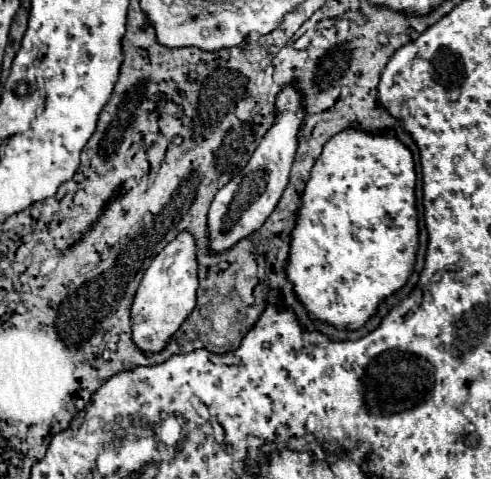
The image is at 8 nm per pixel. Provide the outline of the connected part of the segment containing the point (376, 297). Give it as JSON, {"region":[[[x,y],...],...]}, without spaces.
{"region":[[[346,129],[344,133],[332,137],[328,145],[324,145],[324,151],[312,169],[312,177],[302,197],[300,217],[296,219],[296,233],[292,233],[292,257],[288,259],[288,277],[294,283],[294,291],[314,319],[326,321],[338,329],[358,329],[376,313],[378,303],[386,295],[392,295],[396,289],[400,289],[406,283],[406,279],[414,271],[416,249],[418,249],[418,217],[416,217],[414,185],[416,185],[416,171],[414,171],[412,153],[396,137],[372,137],[366,133],[356,133],[356,129]]]}

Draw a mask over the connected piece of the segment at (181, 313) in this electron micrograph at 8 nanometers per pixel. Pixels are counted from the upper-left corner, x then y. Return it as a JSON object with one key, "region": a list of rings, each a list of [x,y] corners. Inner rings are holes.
{"region":[[[180,231],[146,269],[132,305],[132,337],[140,351],[162,351],[170,337],[178,331],[182,321],[196,305],[198,289],[198,261],[196,241],[188,231]]]}

